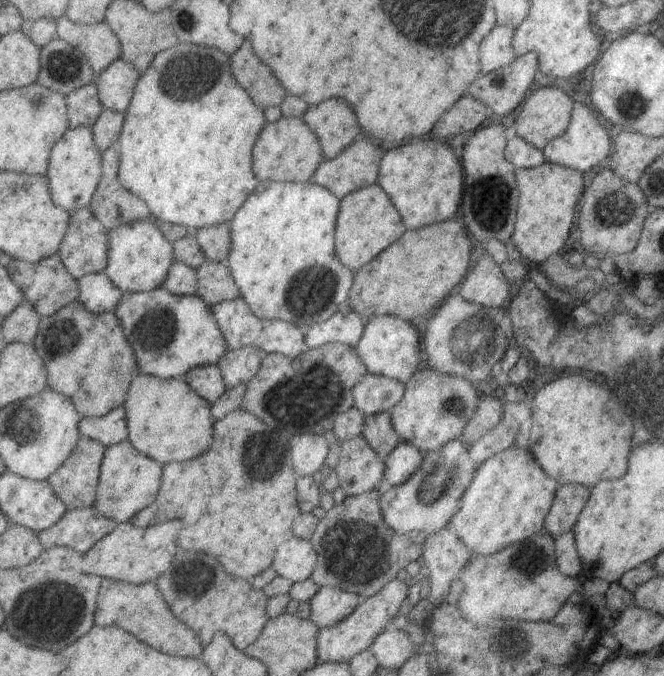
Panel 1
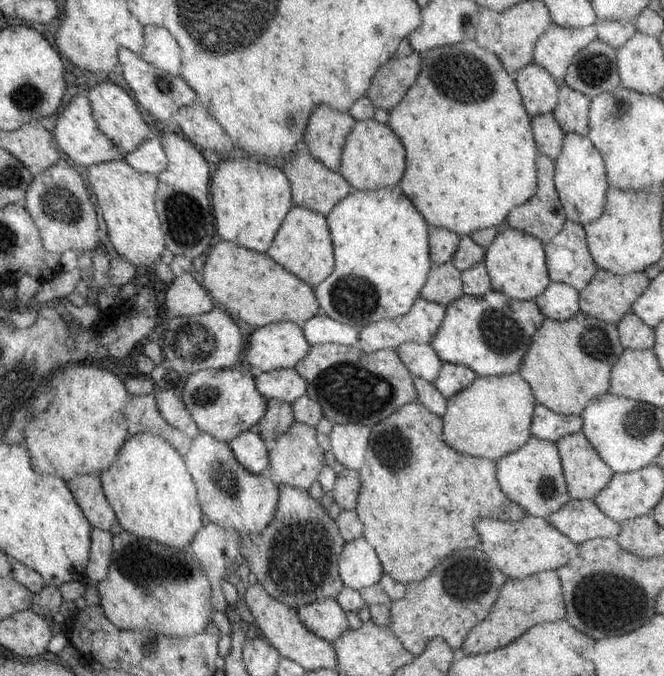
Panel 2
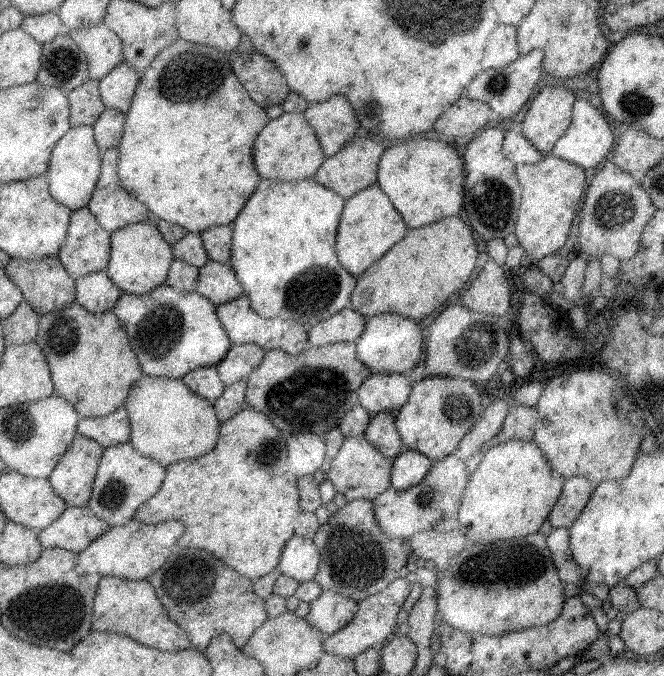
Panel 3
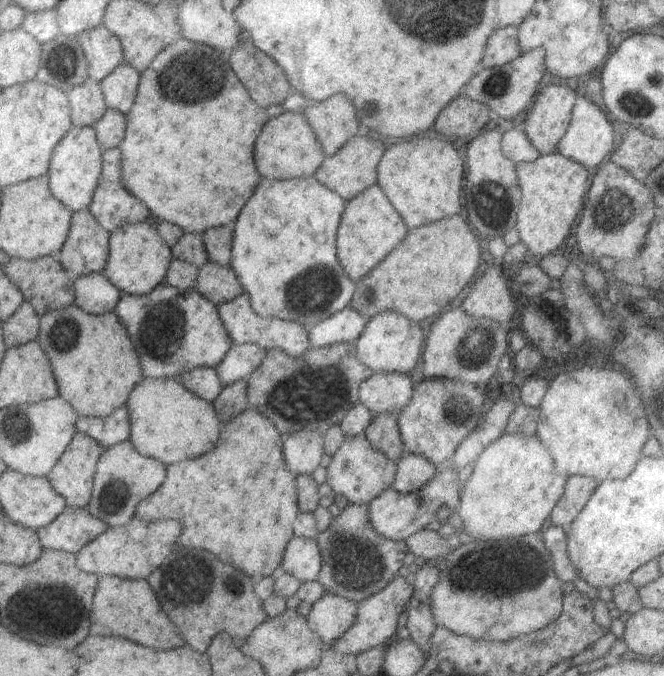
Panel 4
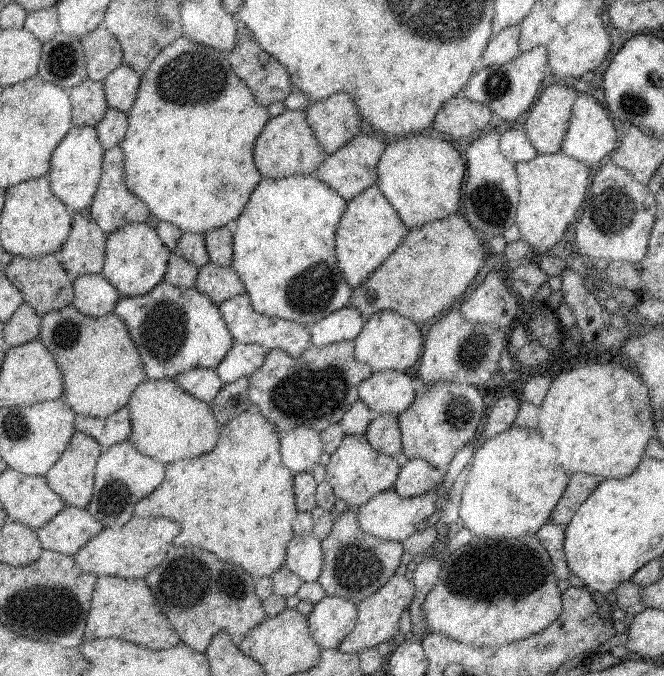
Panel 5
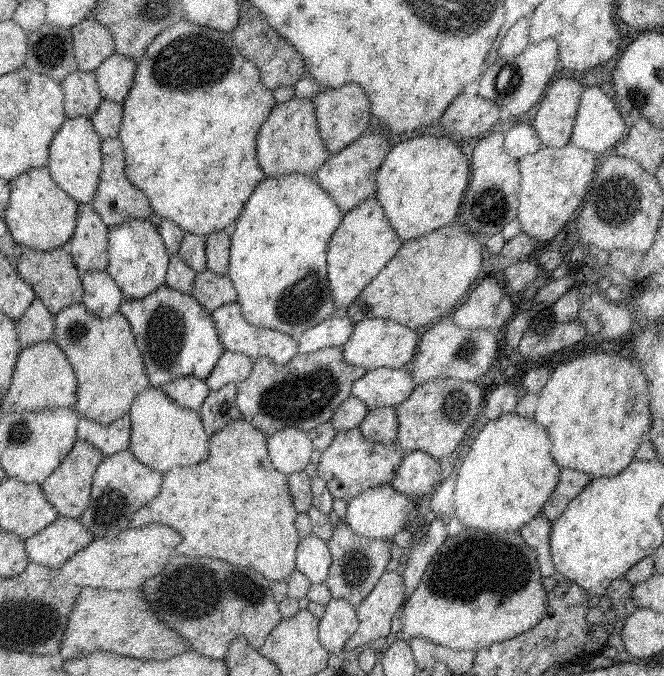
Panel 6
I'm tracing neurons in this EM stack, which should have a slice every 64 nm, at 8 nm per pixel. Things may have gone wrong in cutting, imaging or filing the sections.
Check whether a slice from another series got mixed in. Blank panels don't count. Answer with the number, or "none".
none

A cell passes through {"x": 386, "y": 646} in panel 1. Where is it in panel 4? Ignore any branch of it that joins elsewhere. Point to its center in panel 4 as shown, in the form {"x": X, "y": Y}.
{"x": 403, "y": 658}

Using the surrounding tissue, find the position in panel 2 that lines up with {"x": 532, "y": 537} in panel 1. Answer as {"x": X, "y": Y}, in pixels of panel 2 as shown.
{"x": 129, "y": 536}

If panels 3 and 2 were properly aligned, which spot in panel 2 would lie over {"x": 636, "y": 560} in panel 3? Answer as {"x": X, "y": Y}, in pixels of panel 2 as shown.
{"x": 30, "y": 561}

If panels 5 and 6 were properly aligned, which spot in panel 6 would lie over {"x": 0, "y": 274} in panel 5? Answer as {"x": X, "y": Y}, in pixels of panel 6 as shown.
{"x": 10, "y": 268}

